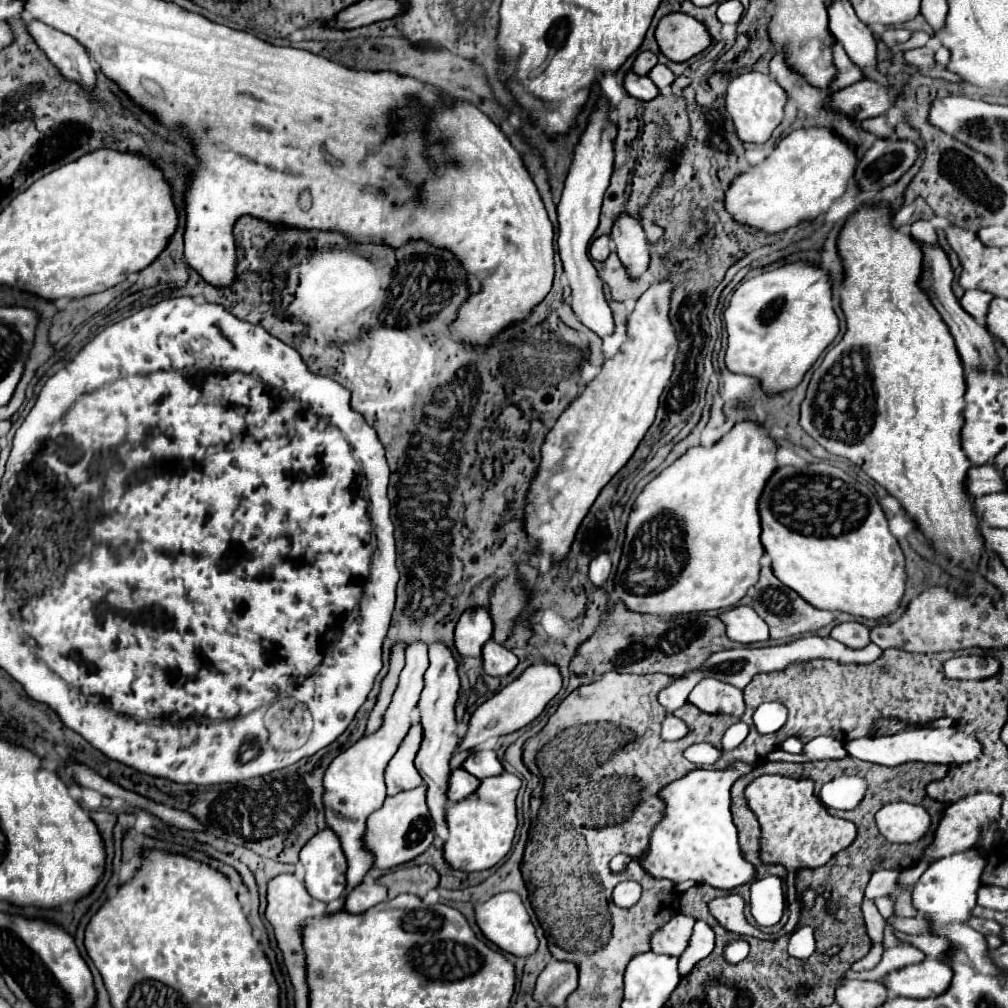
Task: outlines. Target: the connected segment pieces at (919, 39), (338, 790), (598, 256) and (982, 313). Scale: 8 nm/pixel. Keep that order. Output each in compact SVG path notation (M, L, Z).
M913 32L912 38L910 38L910 40L908 40L904 44L899 44L898 46L895 46L894 48L892 48L892 51L906 51L914 48L923 47L926 45L929 38L930 36L925 32Z
M416 642L406 648L406 666L400 672L400 682L392 694L392 702L386 708L386 714L382 718L382 726L374 734L364 734L356 744L352 744L348 750L344 750L340 756L332 760L324 774L324 812L326 812L326 824L334 830L334 834L340 838L342 850L348 860L348 872L346 872L346 892L354 886L360 886L366 878L366 874L374 866L374 854L368 854L364 834L366 834L366 818L378 810L386 798L386 786L384 786L384 770L390 762L390 758L396 754L398 746L404 742L410 726L412 726L412 714L418 702L418 696L422 692L422 676L428 668L428 646L422 642Z
M608 236L596 238L590 246L590 256L598 262L604 262L608 258L608 254L610 254L610 238Z
M966 292L962 298L960 298L960 306L978 322L984 324L984 318L986 318L986 312L988 312L988 304L992 302L992 294L988 292Z

